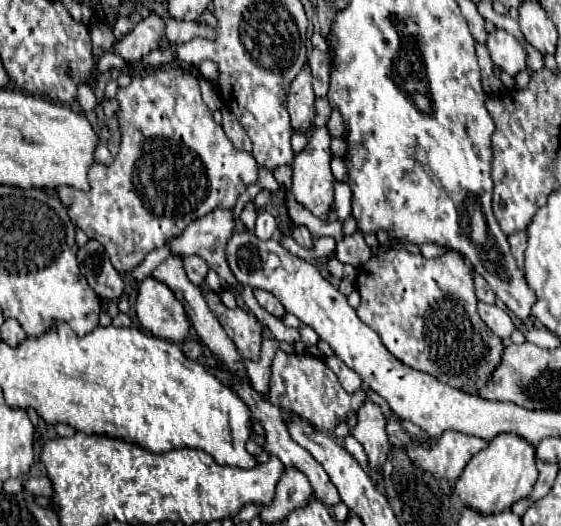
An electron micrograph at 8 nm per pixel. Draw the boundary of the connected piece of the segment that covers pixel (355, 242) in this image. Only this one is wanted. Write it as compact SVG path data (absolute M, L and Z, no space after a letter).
M355 231L353 235L347 235L341 243L337 243L335 255L337 255L337 259L339 259L341 263L351 263L351 265L355 265L355 267L361 267L363 263L369 261L371 249L365 245L363 235Z

